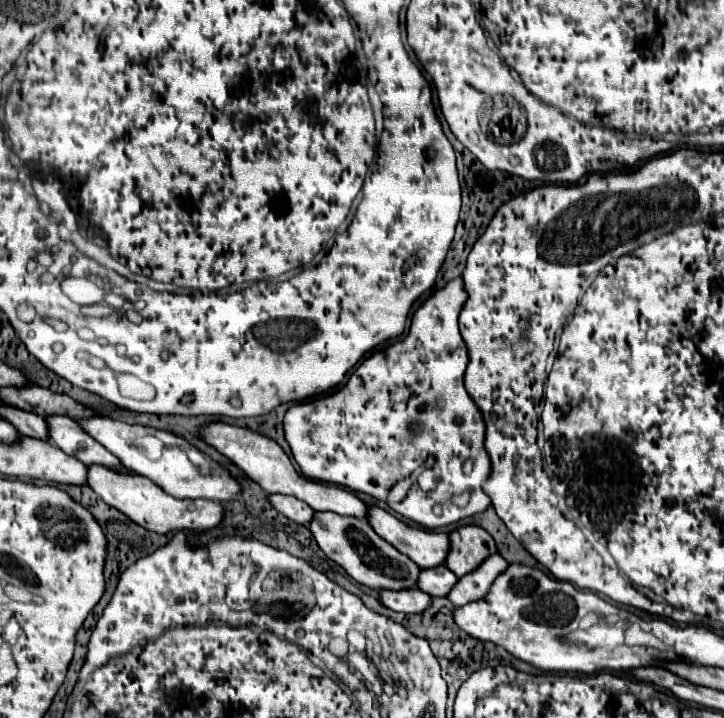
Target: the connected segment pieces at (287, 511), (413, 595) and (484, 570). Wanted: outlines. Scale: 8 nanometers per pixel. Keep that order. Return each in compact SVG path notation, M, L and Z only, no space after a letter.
M271 494L269 496L269 502L281 512L285 514L287 518L291 518L293 522L297 524L305 524L309 526L315 510L311 510L311 506L307 506L305 502L297 500L297 498L291 498L291 496L281 496L281 494Z
M383 590L381 592L381 600L387 608L395 610L395 612L403 612L403 614L421 614L423 610L427 610L427 606L431 606L431 598L417 590L401 590L401 592L393 592L393 590Z
M501 554L489 556L475 572L459 578L459 582L449 592L447 598L457 608L465 606L467 602L479 602L479 598L487 596L487 590L491 588L491 582L495 582L495 578L499 574L503 574L503 570L507 570L507 566L509 566L509 562L503 560Z

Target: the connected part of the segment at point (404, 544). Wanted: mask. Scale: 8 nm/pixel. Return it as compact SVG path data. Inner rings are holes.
M369 506L369 524L381 538L387 538L389 544L409 556L421 570L445 564L451 548L447 534L411 528L377 506Z

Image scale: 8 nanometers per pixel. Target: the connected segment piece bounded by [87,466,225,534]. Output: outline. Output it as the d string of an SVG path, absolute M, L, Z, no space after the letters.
M89 466L87 474L89 486L93 492L111 508L119 510L127 518L131 518L135 524L143 526L145 530L151 530L155 534L167 534L173 530L191 530L195 534L201 534L205 530L213 530L221 524L225 508L219 502L213 500L179 500L155 486L149 478L143 476L129 476L119 474L113 470L107 470L105 466Z

